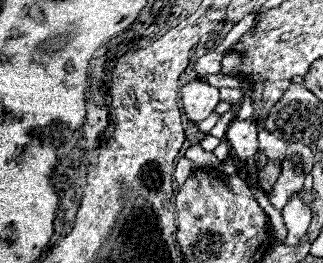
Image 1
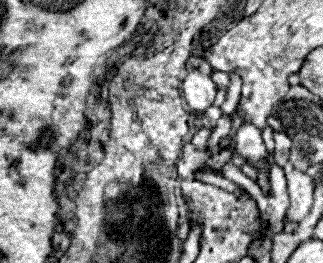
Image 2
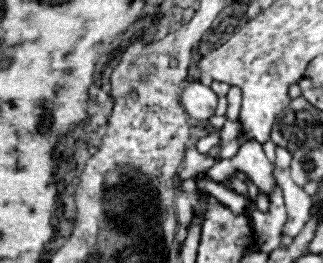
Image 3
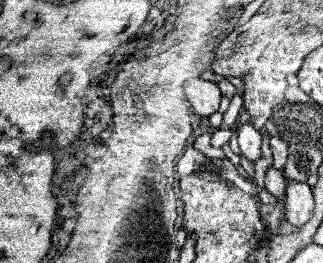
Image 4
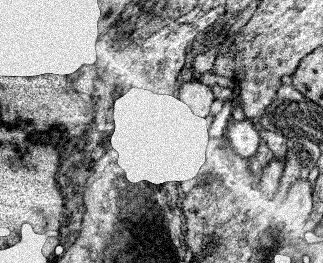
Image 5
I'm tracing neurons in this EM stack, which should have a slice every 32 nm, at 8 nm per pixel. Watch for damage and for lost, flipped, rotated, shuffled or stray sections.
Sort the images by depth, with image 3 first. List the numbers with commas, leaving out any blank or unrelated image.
3, 2, 4, 5, 1

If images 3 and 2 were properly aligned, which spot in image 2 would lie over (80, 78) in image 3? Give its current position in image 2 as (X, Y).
(77, 88)

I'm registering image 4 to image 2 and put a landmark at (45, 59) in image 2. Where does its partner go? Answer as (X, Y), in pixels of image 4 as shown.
(42, 55)

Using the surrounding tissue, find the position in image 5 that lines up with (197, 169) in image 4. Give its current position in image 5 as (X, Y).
(202, 184)

